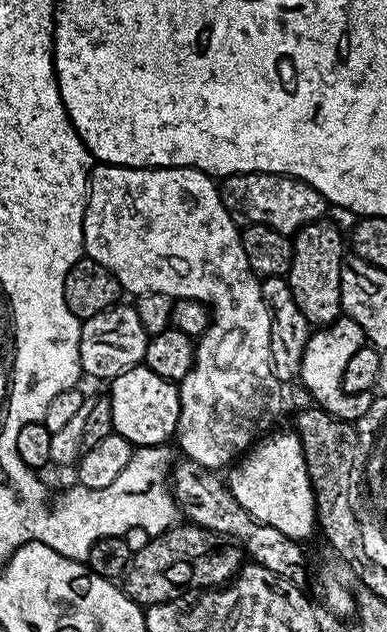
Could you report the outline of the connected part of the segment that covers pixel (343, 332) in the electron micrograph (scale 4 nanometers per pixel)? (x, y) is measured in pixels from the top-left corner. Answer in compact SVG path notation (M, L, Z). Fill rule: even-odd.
M346 316L310 333L303 352L299 382L305 385L306 392L313 397L310 399L329 414L345 416L350 413L347 395L343 392L343 368L347 368L347 360L351 360L351 356L355 356L355 352L359 352L366 342L363 328Z

